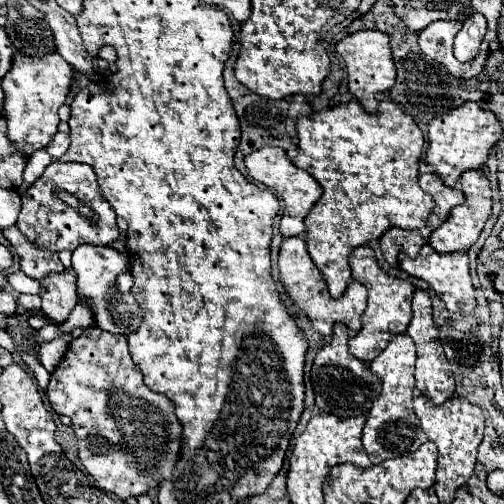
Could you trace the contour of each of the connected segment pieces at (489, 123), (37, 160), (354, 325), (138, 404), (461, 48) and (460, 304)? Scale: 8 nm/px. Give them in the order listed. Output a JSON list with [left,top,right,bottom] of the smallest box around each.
[[425,102,503,188],[19,149,54,196],[279,236,367,336],[47,326,181,500],[453,16,485,62],[399,248,475,314]]

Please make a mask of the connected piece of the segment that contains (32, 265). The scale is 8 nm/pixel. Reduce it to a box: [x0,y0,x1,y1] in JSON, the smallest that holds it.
[1,226,64,280]

